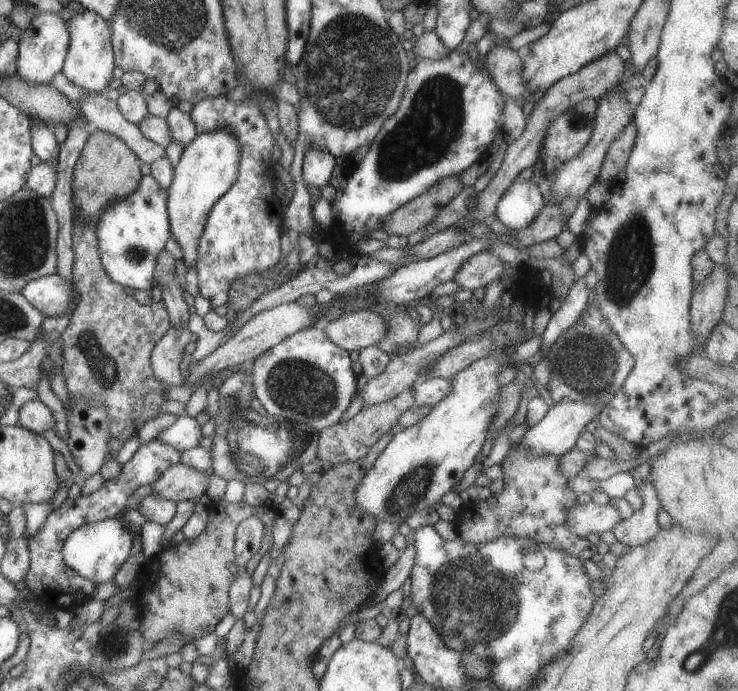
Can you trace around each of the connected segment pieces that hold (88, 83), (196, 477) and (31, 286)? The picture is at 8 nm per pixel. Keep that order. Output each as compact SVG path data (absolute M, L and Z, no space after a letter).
M85 10L65 22L69 43L60 72L71 84L79 88L91 93L104 93L112 79L114 68L114 57L110 44L111 27L97 14Z
M179 462L169 466L151 484L152 494L175 504L178 501L196 500L205 494L208 481L205 472L194 470Z
M53 273L28 281L19 293L45 318L55 317L67 309L74 310L75 301L70 298L76 293L73 284L67 285Z

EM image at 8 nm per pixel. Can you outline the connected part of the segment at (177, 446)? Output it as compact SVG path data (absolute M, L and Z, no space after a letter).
M180 415L171 426L159 430L154 438L181 453L198 446L198 442L202 438L200 428L193 418Z

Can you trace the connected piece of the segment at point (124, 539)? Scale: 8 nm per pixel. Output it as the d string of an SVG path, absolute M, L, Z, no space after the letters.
M112 517L79 526L67 536L60 552L67 567L85 579L99 584L109 581L117 573L119 566L129 557L131 543L130 530L118 517Z

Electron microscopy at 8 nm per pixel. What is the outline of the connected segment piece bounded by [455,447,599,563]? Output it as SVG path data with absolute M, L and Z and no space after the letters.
M529 447L509 448L503 460L499 462L503 475L501 476L503 490L499 494L491 493L486 500L477 503L473 508L473 514L469 516L469 520L473 520L473 523L455 526L457 537L463 543L471 545L481 545L500 537L526 537L535 540L536 544L547 544L551 549L558 549L561 553L573 556L581 563L584 560L590 560L591 555L599 548L586 541L585 537L577 535L566 525L568 513L579 504L576 502L575 492L568 488L571 479L563 477L558 470L560 458L561 456L551 454L532 455Z

